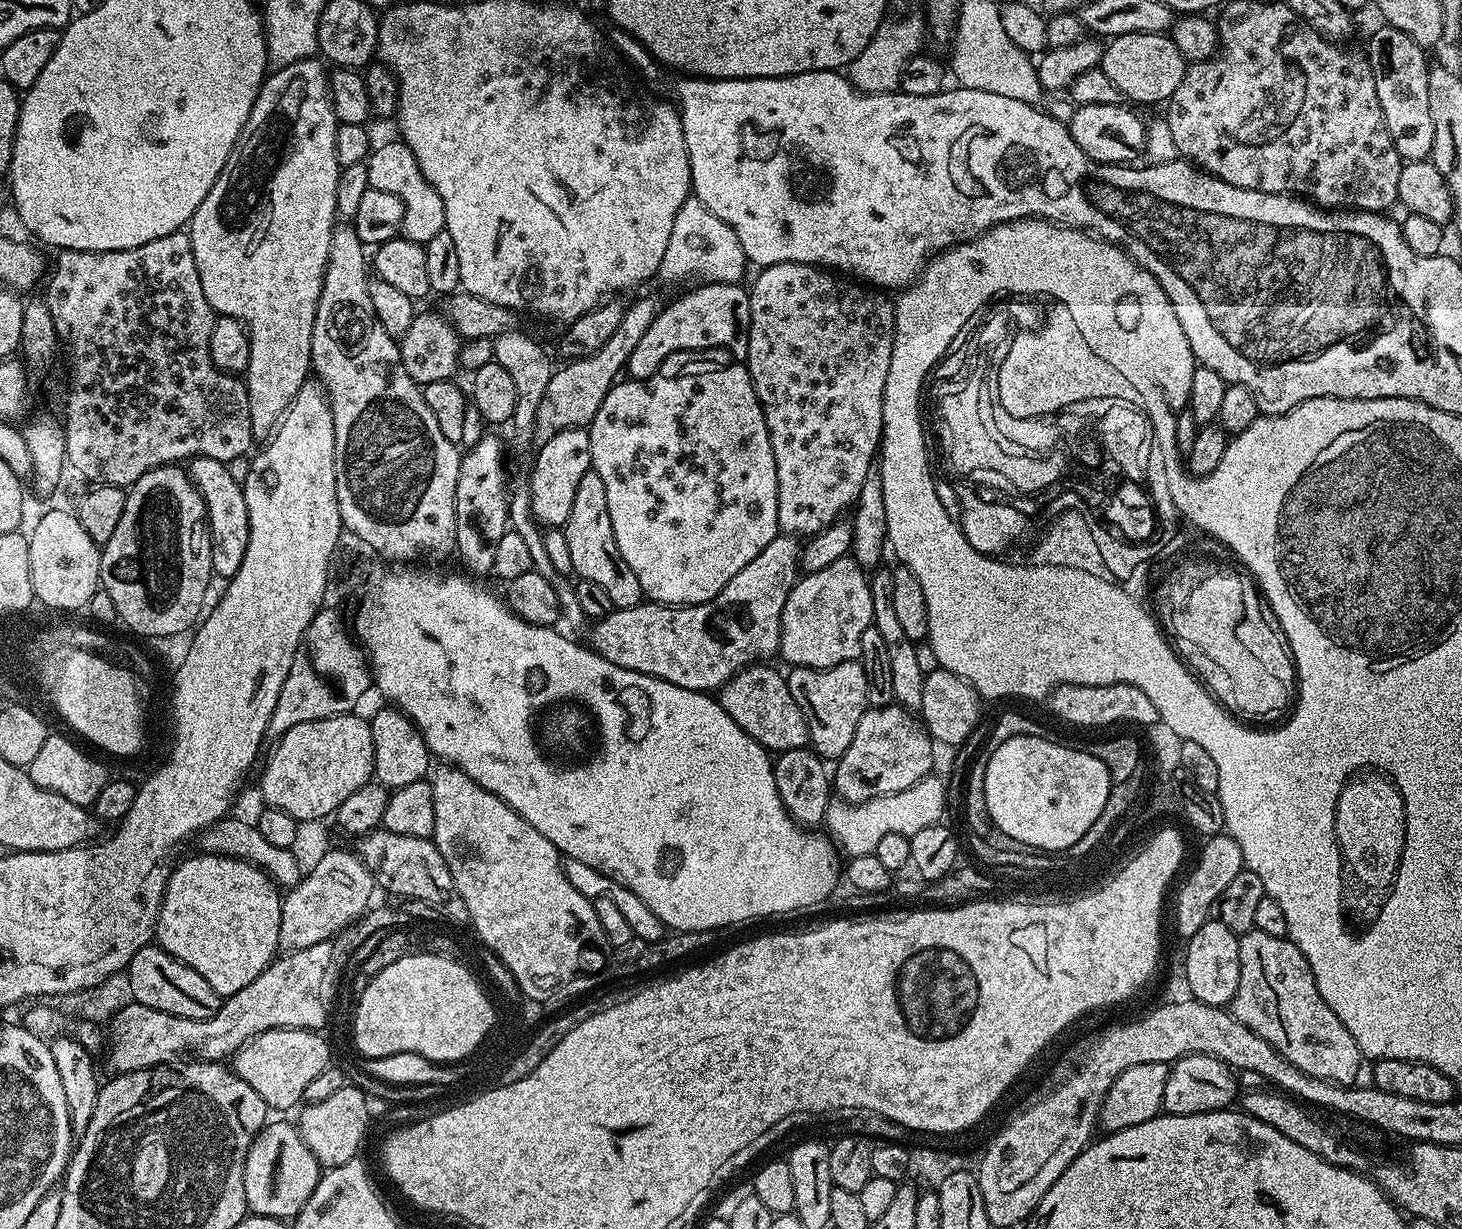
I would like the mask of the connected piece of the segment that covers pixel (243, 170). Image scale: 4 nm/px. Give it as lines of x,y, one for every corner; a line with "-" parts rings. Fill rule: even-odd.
313,58
296,60
290,66
277,68
264,77
264,84
250,110
250,118
246,118
246,126
242,126
242,134
226,162
223,174
216,179
214,186
210,186
210,194
206,194
202,206
198,206
198,210
192,215
190,227
187,229
194,250
194,266
198,266
198,278
202,282
202,294
206,294
206,302
210,302
213,313
240,321
245,332
248,333
250,362
246,373
246,383
250,402
250,426
253,437
260,442
267,441
268,437
275,432
276,427
280,425
280,420
288,412
288,407
294,402
298,390
302,390
302,386
310,379
312,372
314,314
318,310
318,298
322,294
324,271
330,258
330,238
338,223
336,195
341,166
338,162
338,150
334,150
338,121
332,105
332,92
328,88
329,75
325,61

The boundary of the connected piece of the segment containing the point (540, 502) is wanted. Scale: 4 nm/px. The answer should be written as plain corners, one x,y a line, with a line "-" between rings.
567,428
545,444
539,445
540,453
530,469
530,502
532,515
541,525
563,526
570,518
570,510
574,507
574,490
578,490
578,482
582,482
582,474
592,467
590,454
590,438
587,428

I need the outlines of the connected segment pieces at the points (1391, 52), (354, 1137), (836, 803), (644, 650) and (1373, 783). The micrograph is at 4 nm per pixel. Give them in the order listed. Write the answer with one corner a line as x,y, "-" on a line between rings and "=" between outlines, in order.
1381,26
1376,33
1368,40
1368,52
1366,51
1366,59
1368,65
1372,67
1374,74
1374,86
1378,90
1378,102
1382,102
1382,114
1386,118
1386,130
1390,130
1390,138
1394,142
1394,150
1398,150
1401,161
1407,162
1410,160
1426,160
1432,155
1432,147
1434,146
1434,127
1433,119
1430,118
1429,109
1429,83
1427,82
1428,71
1430,69
1430,61
1428,62
1425,49
1421,48
1418,42
1414,40
1409,34
1403,33
1402,30
1392,28
1389,26
=
346,1086
330,1094
330,1098
322,1098
322,1102
308,1102
299,1109
300,1137
310,1146
310,1152
321,1166
325,1169
342,1166
358,1156
360,1143
370,1132
370,1126
364,1122
364,1112
368,1108
370,1100
365,1092
355,1086
=
929,774
926,778
914,782
914,786
906,790
870,798
861,804
848,804
839,798
832,798
825,810
823,821
827,835
845,857
871,856
883,835
902,834
912,837
926,827
939,825
944,820
944,803
948,800
948,786
945,781
=
778,534
770,546
766,546
754,562
746,562
746,566
738,570
738,574
734,574
734,578
730,578
730,582
726,582
726,586
710,602
683,606
642,602
633,608
615,609
606,618
591,625
590,647
606,658
606,662
614,662
614,666
634,670
643,676
653,676
695,692
719,690
736,672
741,672
750,664
771,661
771,656
779,653
782,606
786,606
788,592
798,579
801,547
797,537
=
1356,774
1345,784
1336,807
1336,840
1346,857
1347,867
1359,876
1371,880
1382,880
1393,866
1400,864
1400,855
1406,838
1406,810
1402,794
1389,777
1383,774

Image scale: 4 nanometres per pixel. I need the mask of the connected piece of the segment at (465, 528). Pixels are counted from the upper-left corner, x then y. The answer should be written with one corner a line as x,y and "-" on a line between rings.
485,434
475,446
461,455
458,490
454,494
456,547
460,560
473,577
484,578
494,566
494,554
502,534
510,530
508,504
510,480
504,477
504,444
498,437

